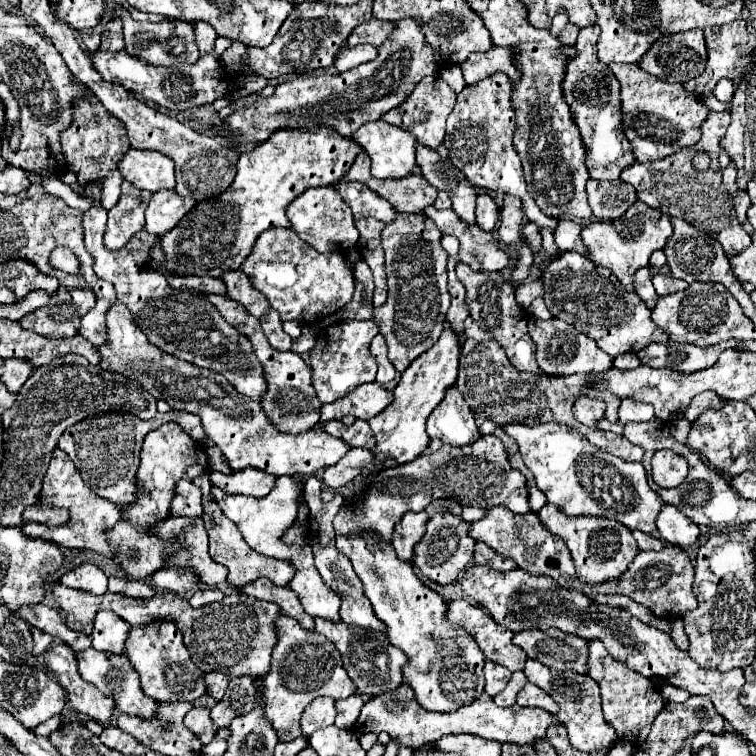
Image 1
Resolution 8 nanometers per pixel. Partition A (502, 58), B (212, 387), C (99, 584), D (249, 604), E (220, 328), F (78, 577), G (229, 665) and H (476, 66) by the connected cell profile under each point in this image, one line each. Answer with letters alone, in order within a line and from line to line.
A H
B
C F
D G
E

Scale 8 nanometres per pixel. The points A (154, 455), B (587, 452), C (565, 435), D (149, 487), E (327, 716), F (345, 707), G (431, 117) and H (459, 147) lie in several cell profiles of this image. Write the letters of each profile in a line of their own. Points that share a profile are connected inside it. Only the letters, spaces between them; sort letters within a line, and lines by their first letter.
A D
B C
E
F
G
H

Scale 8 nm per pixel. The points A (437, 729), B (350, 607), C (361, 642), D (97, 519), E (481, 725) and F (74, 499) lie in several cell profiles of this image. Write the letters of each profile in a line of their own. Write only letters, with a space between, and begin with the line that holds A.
A E
B
C
D F

